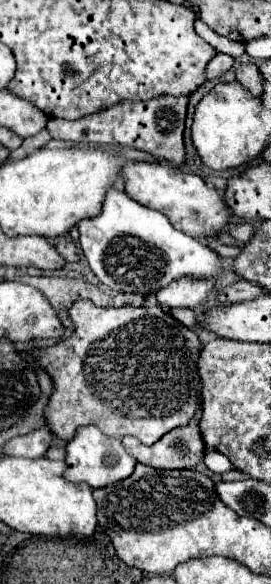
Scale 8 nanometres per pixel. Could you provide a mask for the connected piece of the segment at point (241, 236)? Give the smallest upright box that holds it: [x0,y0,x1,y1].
[227,222,253,242]

